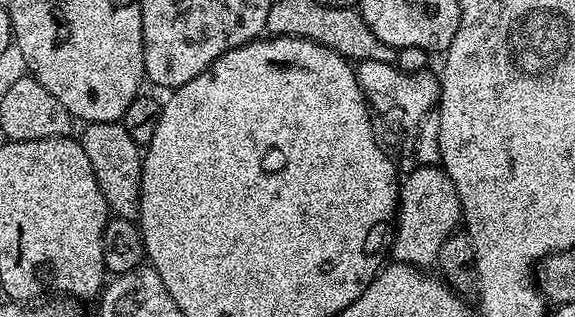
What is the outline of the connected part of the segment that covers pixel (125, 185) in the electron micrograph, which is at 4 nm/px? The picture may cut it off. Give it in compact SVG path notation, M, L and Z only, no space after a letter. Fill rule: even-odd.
M123 121L89 122L83 129L78 141L90 160L90 168L94 168L98 188L102 188L102 196L106 196L109 211L118 218L139 219L144 167L142 147L130 140L130 132L126 132Z

